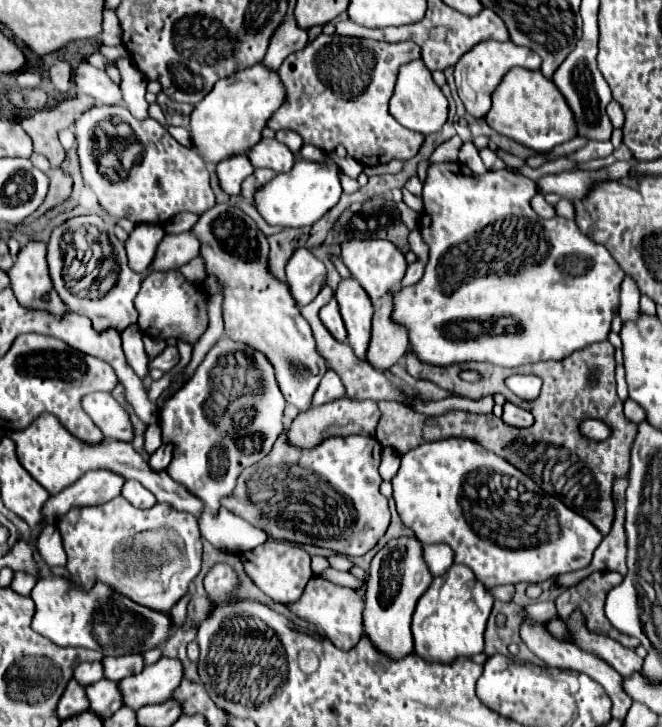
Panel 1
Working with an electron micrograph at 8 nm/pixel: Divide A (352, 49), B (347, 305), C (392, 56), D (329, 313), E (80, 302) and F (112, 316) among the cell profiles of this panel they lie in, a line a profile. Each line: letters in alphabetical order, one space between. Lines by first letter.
A C
B
D
E F

